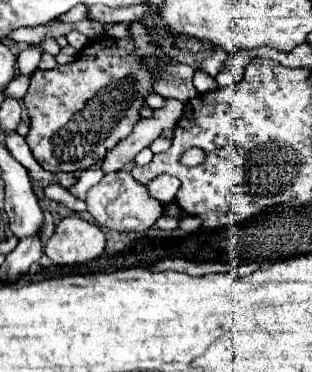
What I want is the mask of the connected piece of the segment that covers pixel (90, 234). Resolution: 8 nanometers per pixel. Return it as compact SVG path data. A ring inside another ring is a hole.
M72 215L58 223L44 251L56 265L80 265L100 257L104 241L104 233L98 225Z

